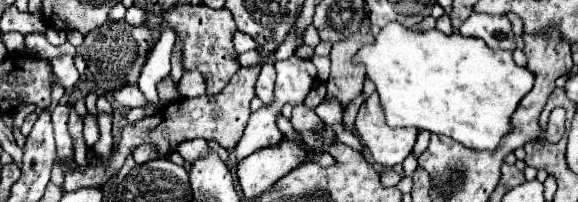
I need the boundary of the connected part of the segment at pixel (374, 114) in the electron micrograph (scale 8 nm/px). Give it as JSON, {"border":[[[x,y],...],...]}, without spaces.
{"border":[[[374,92],[358,110],[356,130],[374,160],[386,168],[400,166],[412,152],[418,130],[386,126],[380,98]]]}

